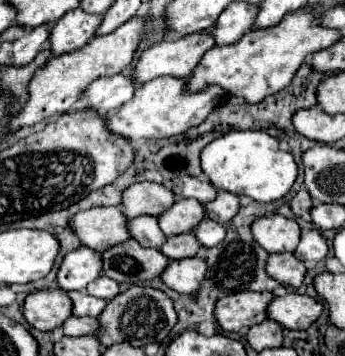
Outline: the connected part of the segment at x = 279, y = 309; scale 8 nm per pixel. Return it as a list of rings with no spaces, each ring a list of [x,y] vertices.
[[[290,291],[270,303],[268,315],[286,329],[308,329],[320,317],[322,309],[322,303],[314,297]]]

